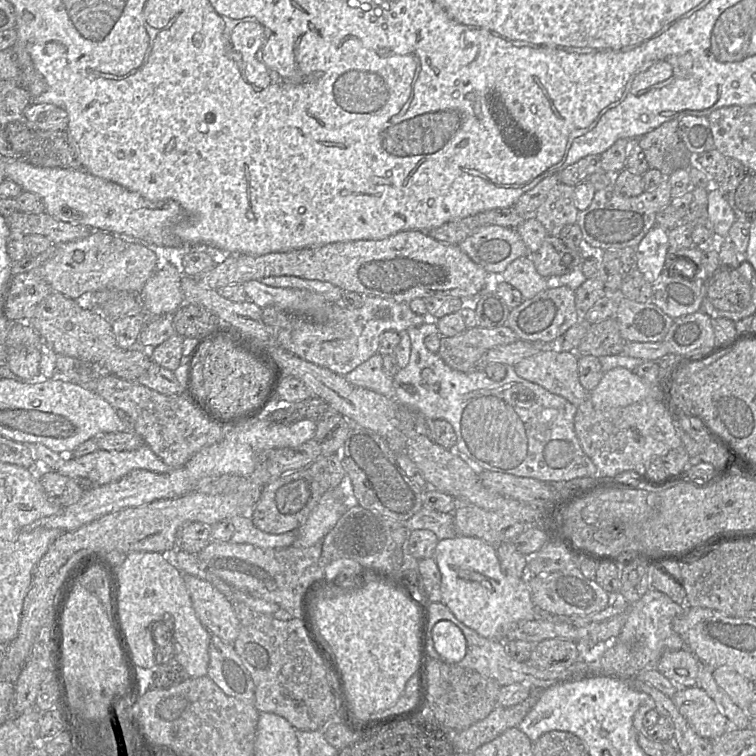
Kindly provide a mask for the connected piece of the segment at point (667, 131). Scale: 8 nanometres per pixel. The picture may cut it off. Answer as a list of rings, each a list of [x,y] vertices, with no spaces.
[[[678,121],[665,122],[637,140],[649,168],[660,171],[664,176],[695,164],[695,156],[678,136]]]

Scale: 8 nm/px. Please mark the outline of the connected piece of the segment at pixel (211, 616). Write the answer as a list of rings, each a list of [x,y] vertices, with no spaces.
[[[183,574],[193,609],[202,625],[228,644],[233,645],[241,624],[231,605],[218,589],[206,580]]]

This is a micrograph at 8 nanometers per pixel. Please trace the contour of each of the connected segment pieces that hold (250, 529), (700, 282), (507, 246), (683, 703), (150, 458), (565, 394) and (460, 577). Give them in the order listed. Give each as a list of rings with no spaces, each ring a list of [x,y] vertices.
[[[236,515],[231,518],[234,533],[229,542],[251,544],[260,548],[284,548],[293,545],[296,530],[283,534],[270,534],[256,528],[249,516]]]
[[[664,271],[652,283],[651,302],[671,318],[692,314],[701,308],[705,281],[700,277],[683,277],[677,271]]]
[[[498,225],[481,226],[457,245],[488,274],[502,274],[513,260],[529,255],[514,228]]]
[[[699,686],[679,688],[671,700],[701,737],[713,740],[731,728],[721,709]]]
[[[146,444],[132,451],[98,449],[75,459],[86,467],[93,486],[115,482],[133,470],[148,470],[161,474],[172,469]]]
[[[542,351],[513,367],[519,377],[542,386],[577,407],[588,398],[589,392],[579,381],[576,352]]]
[[[457,535],[439,540],[434,559],[441,573],[441,602],[455,617],[479,635],[506,641],[508,631],[519,622],[534,619],[534,605],[527,578],[515,578],[503,573],[496,546],[472,536]]]

